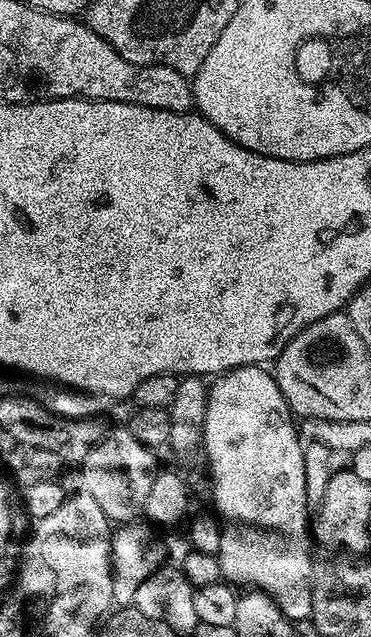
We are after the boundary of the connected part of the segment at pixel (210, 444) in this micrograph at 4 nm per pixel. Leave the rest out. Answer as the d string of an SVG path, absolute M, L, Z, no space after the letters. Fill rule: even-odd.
M260 365L233 367L211 380L203 451L212 478L214 514L220 521L221 576L233 585L266 593L287 619L311 620L314 540L306 497L304 443L271 370Z

